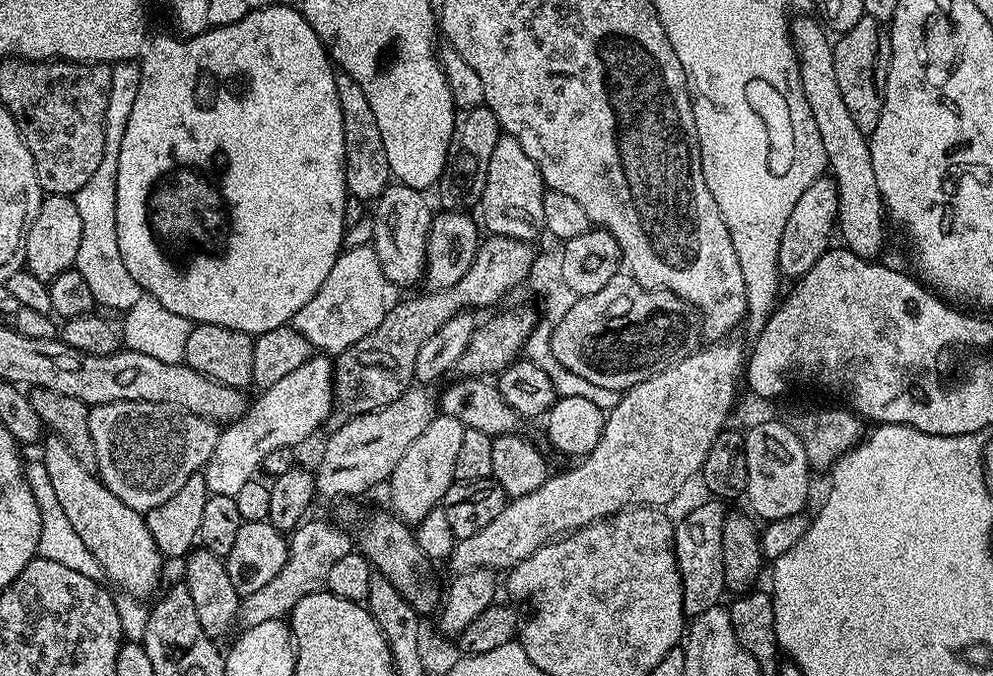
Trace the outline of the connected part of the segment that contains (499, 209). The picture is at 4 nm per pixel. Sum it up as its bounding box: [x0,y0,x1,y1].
[478,134,546,241]

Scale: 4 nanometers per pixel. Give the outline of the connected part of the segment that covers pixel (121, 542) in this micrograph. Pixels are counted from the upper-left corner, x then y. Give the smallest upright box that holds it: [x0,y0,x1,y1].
[42,435,166,598]

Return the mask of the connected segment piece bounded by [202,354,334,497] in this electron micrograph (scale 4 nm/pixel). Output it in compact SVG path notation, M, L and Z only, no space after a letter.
M314 354L298 370L291 374L286 374L279 382L274 382L274 386L263 389L259 393L257 400L251 401L250 407L239 420L231 421L227 425L228 429L220 432L218 442L214 446L214 454L210 454L208 463L202 469L204 481L208 484L209 493L213 496L235 496L238 489L245 482L257 479L260 467L264 464L264 459L271 452L276 452L279 448L292 448L295 444L300 444L303 440L308 440L320 427L329 423L333 413L333 361L324 354Z

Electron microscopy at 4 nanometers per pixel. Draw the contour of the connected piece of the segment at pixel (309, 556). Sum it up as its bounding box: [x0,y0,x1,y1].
[238,518,354,628]

